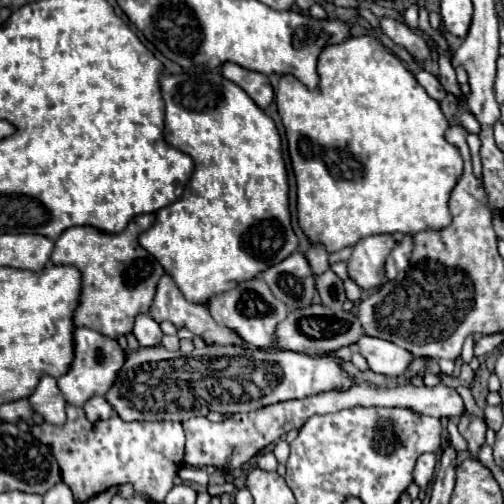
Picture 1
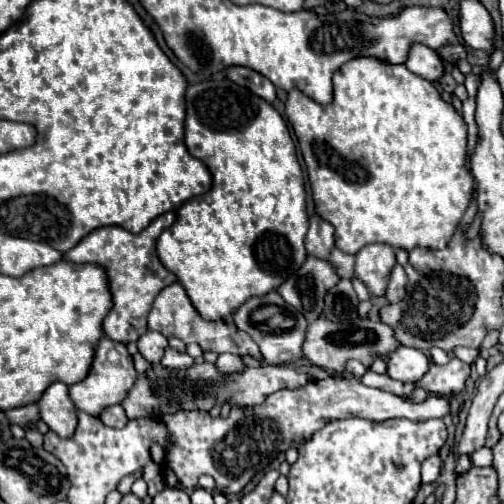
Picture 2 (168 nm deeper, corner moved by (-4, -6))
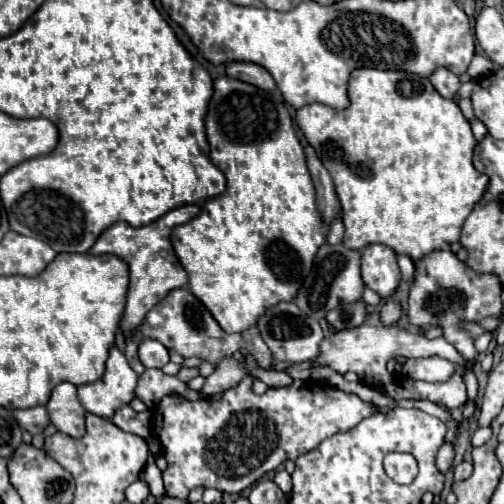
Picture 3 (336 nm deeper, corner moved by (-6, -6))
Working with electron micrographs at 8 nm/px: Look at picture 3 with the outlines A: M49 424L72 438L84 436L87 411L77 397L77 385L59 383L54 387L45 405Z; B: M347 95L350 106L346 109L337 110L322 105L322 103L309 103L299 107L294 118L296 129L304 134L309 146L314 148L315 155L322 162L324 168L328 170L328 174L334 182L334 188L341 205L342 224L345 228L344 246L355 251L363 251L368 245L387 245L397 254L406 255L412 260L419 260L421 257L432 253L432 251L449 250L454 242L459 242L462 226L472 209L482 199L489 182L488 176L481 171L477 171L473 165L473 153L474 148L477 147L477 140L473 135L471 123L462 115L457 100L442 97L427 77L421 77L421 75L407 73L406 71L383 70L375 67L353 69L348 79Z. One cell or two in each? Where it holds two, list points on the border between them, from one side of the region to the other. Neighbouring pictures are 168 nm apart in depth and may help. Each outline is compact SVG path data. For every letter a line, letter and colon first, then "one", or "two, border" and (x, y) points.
A: one
B: one

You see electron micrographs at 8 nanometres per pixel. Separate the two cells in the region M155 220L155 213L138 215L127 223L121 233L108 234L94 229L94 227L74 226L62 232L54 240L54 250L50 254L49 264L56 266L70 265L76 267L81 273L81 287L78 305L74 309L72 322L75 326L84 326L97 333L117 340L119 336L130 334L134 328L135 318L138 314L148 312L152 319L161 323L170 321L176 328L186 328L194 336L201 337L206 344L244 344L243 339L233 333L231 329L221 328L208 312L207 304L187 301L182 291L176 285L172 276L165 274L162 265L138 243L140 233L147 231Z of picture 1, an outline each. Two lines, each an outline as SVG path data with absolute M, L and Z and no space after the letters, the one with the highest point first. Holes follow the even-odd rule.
M155 213L138 215L127 223L121 233L108 234L94 227L74 226L62 232L54 240L54 250L50 254L49 264L56 266L70 265L81 273L81 287L78 305L74 309L72 322L75 326L84 326L97 333L117 340L119 336L130 334L138 314L149 311L156 292L156 287L165 271L162 265L138 243L140 233L147 231L155 220Z
M167 274L162 276L160 282L158 282L153 303L147 312L158 324L162 321L170 321L176 328L186 328L194 336L201 337L206 344L244 344L243 339L237 336L236 333L233 333L231 329L221 328L213 320L212 315L208 312L207 304L187 301L187 298L184 297L182 291L180 291L174 279L172 279L172 276Z

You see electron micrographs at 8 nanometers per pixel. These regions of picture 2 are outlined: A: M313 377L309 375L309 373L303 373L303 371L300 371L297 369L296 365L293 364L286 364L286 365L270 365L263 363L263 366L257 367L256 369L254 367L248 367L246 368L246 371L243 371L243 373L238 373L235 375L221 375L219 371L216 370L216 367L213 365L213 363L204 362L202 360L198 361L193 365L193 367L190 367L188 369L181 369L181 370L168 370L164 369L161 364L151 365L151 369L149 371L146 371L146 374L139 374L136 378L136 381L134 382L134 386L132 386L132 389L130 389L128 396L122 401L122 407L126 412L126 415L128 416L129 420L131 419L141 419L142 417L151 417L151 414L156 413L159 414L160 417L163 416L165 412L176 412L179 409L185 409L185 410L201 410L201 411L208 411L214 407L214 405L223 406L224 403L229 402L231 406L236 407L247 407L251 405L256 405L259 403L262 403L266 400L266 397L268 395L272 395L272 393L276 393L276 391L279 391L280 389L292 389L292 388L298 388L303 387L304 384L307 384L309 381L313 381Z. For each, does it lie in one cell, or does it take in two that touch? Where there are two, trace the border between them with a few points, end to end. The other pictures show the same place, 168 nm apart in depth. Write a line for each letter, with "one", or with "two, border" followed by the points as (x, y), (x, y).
A: one

